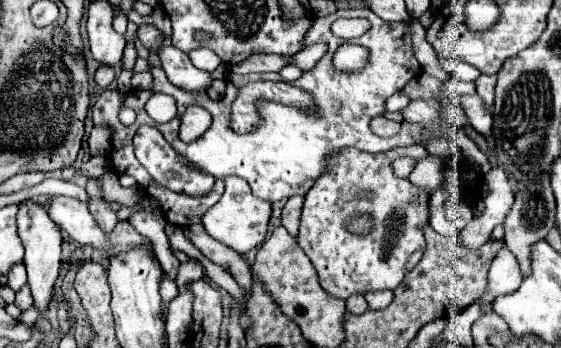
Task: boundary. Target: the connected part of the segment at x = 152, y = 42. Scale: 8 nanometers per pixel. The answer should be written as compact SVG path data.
M144 25L144 27L138 27L138 39L144 43L144 47L148 49L160 49L162 47L162 33L154 27L154 25Z

